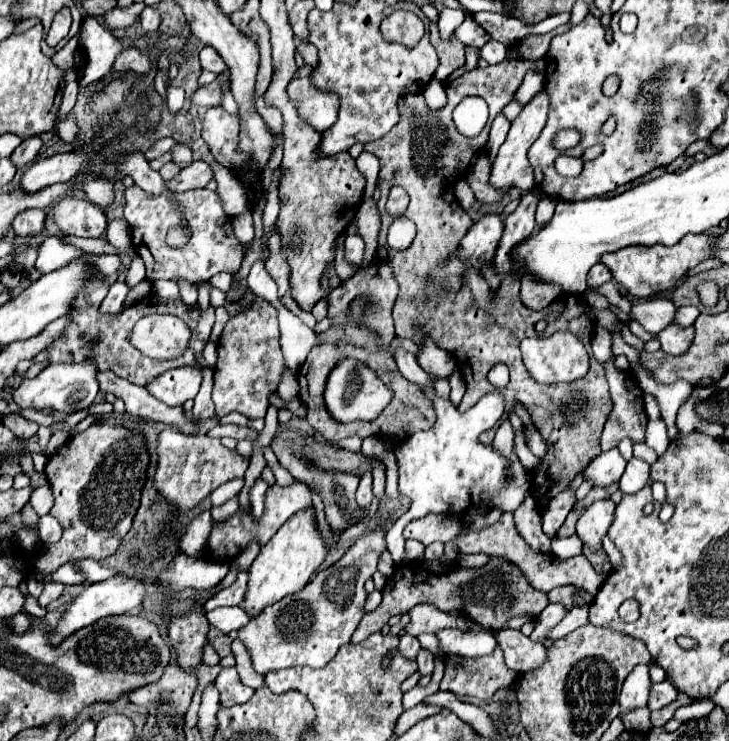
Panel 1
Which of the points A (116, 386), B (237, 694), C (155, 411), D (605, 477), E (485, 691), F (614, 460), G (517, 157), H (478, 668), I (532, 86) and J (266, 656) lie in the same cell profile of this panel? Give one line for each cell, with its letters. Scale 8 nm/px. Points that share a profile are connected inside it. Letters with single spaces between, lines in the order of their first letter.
A C
B
D F
E H
G
I
J

